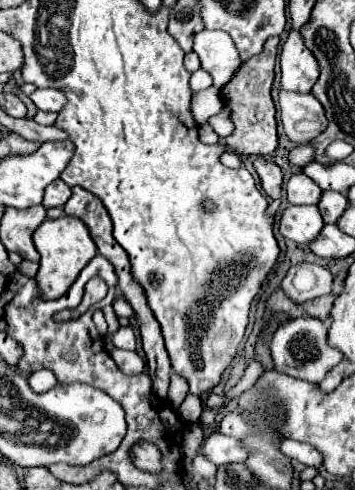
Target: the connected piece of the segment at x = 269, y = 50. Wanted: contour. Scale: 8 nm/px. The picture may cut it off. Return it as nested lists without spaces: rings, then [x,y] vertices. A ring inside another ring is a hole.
[[[269,37],[261,55],[245,61],[233,79],[221,89],[221,97],[225,107],[231,113],[231,121],[235,131],[225,139],[225,145],[237,155],[261,155],[269,157],[277,149],[277,123],[275,123],[275,107],[271,101],[271,83],[273,83],[273,67],[277,57],[279,37]]]

